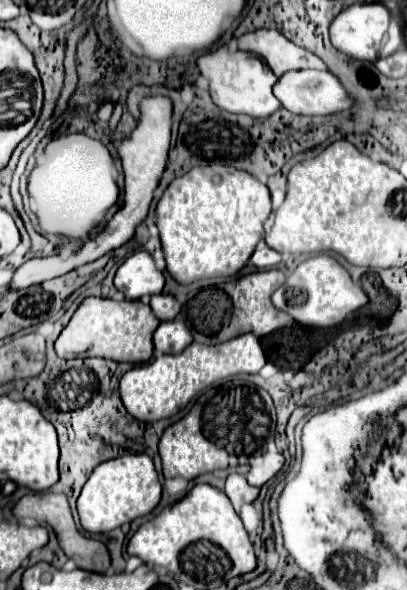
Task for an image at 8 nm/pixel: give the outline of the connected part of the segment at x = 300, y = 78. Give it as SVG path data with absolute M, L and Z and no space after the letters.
M290 70L282 74L274 86L274 94L280 104L292 114L308 114L308 116L324 116L340 110L348 110L354 102L348 98L344 86L338 82L334 74L328 70Z

